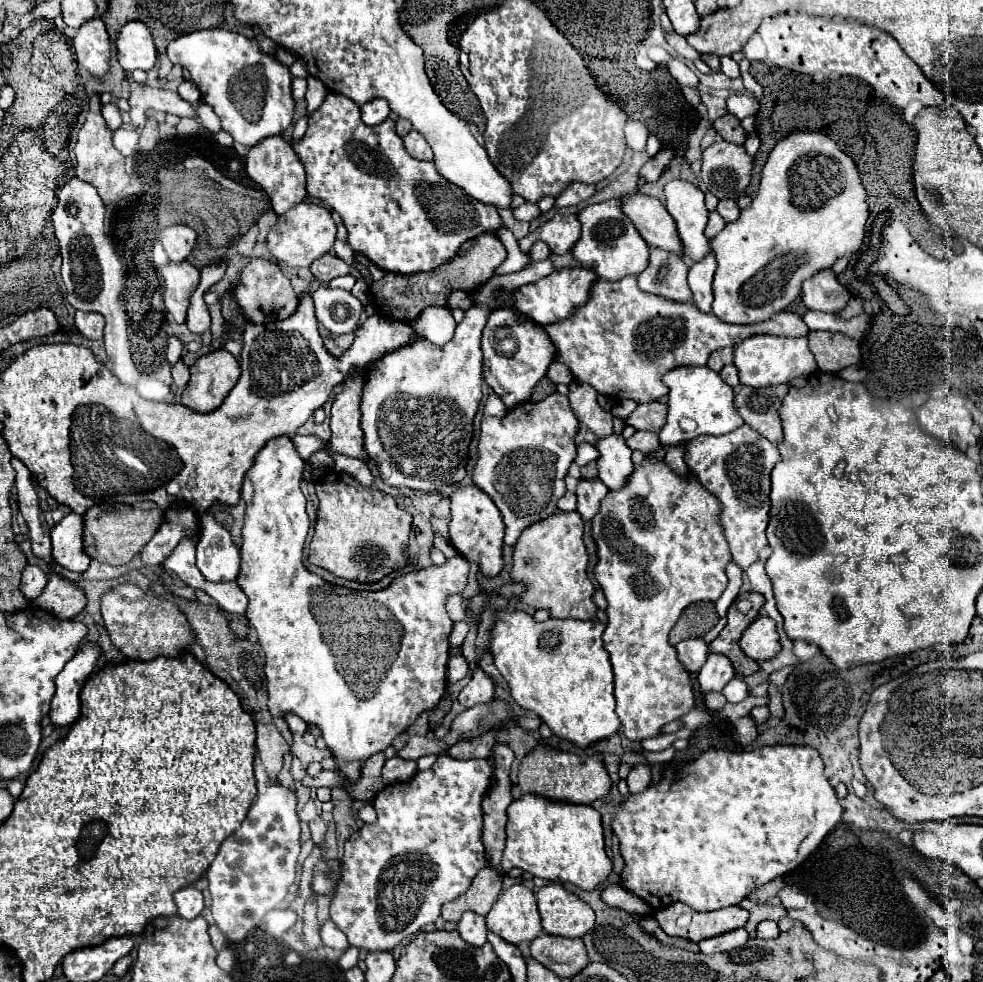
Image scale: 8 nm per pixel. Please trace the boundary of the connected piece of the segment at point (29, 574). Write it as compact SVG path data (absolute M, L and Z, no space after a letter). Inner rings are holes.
M27 565L27 567L25 567L25 573L23 573L23 577L21 577L21 585L19 585L21 593L23 593L29 601L35 601L35 599L41 595L41 591L45 589L45 585L47 585L47 575L45 575L39 567Z

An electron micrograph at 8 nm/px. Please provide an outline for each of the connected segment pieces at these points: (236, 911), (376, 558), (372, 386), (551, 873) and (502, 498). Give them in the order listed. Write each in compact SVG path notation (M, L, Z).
M281 785L267 787L267 791L253 801L243 825L223 841L223 847L207 869L213 921L229 941L245 939L265 913L281 907L289 885L295 881L295 865L301 847L295 805L295 791Z
M329 471L323 479L315 485L317 497L319 497L319 509L317 509L317 523L315 523L315 535L311 539L311 551L309 551L309 563L323 567L331 571L333 575L341 579L351 579L359 583L373 583L383 579L385 575L405 567L407 563L407 539L411 531L411 515L397 507L395 499L391 495L385 495L377 487L361 487L359 481L355 481L347 473Z
M475 303L465 311L463 321L457 325L455 329L455 337L439 347L433 345L425 339L415 339L411 345L405 345L389 355L383 355L379 361L375 361L373 365L367 367L367 375L365 375L365 387L363 387L363 397L361 397L361 429L365 431L365 451L367 455L377 463L377 469L381 473L381 479L391 485L391 487L409 487L409 489L417 489L417 491L439 491L445 487L453 487L457 485L463 477L465 477L465 465L467 465L467 447L469 441L473 437L473 417L477 413L477 407L481 403L481 385L483 385L483 367L481 367L481 331L489 319L489 315L493 313L493 305L491 303Z
M525 793L513 799L507 809L507 847L503 851L503 869L519 867L533 877L559 883L573 883L581 889L595 889L611 873L611 861L605 855L601 815L591 805L551 801L541 795Z
M553 393L543 401L525 401L503 417L483 417L479 437L479 459L473 467L473 483L483 489L503 515L507 527L505 545L513 547L525 527L559 511L557 501L565 495L565 475L577 455L575 435L579 421L569 401Z

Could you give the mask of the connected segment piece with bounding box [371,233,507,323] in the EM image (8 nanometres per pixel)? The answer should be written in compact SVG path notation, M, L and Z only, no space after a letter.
M485 233L473 239L473 245L463 253L457 255L457 259L451 259L449 263L443 263L437 267L437 271L427 271L427 273L413 273L413 275L397 275L387 271L381 281L375 281L371 285L371 297L375 307L379 309L379 315L385 315L385 319L395 319L395 321L407 321L411 323L425 307L429 305L439 305L447 307L447 297L461 289L461 291L473 291L479 287L483 281L487 281L493 275L493 269L499 267L507 257L507 251L503 243L497 239L495 233Z

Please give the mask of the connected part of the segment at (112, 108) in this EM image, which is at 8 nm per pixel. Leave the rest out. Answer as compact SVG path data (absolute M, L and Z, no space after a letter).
M115 103L103 105L101 115L103 115L103 119L111 131L117 131L121 127L121 113L119 113L119 107Z

